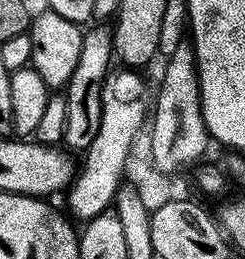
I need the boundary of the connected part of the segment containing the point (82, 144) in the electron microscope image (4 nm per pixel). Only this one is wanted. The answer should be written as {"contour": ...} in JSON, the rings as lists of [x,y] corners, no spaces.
{"contour":[[[104,24],[96,27],[98,28],[92,31],[89,29],[84,35],[80,62],[66,87],[67,126],[63,145],[73,153],[82,154],[89,151],[103,126],[103,90],[111,75],[110,66],[116,56],[113,29],[106,28],[108,26]]]}

